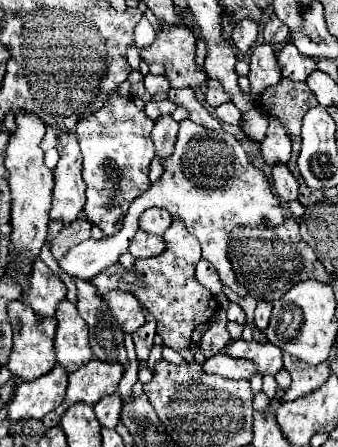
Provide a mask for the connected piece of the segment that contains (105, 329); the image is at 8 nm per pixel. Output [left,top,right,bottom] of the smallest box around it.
[74,280,128,370]

